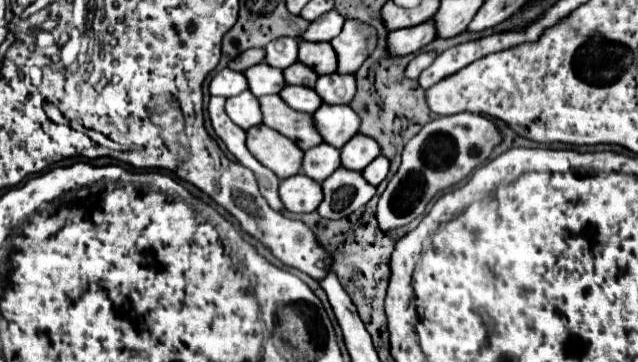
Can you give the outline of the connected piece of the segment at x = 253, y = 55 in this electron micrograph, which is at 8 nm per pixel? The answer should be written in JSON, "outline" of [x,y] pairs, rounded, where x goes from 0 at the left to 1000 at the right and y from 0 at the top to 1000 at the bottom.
{"outline":[[[395,133],[395,138],[386,138],[376,155],[370,155],[370,166],[364,166],[357,177],[357,188],[370,193],[370,199],[382,199],[386,188],[401,182],[408,171],[414,171],[414,138],[411,133]]]}

